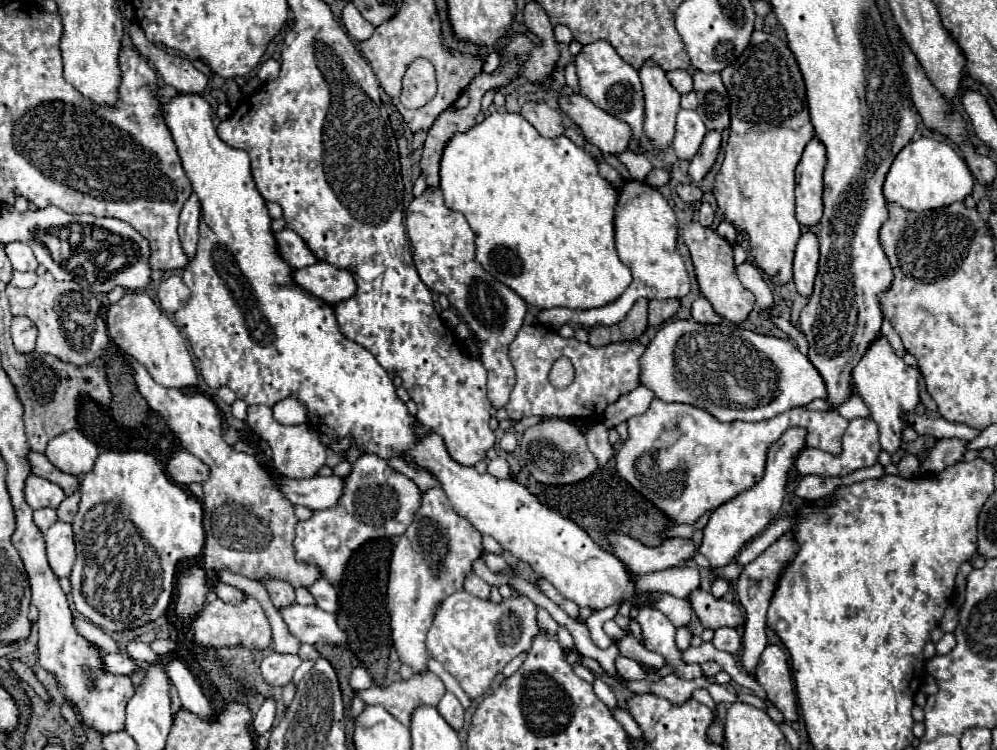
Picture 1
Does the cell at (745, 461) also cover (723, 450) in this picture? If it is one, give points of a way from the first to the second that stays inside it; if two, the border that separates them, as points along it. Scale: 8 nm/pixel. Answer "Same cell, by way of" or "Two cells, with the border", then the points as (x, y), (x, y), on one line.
Same cell, by way of (731, 464)

